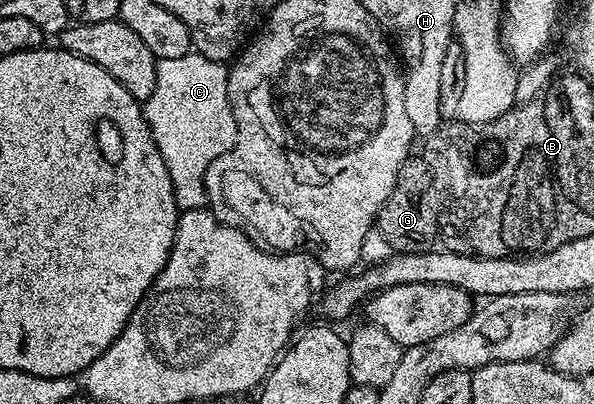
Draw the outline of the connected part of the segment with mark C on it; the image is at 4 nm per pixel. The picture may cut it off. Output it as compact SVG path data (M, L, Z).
M191 52L176 60L158 59L156 89L144 103L156 148L168 164L179 211L200 210L207 205L204 176L208 166L236 144L238 129L228 96L228 70L216 60Z

